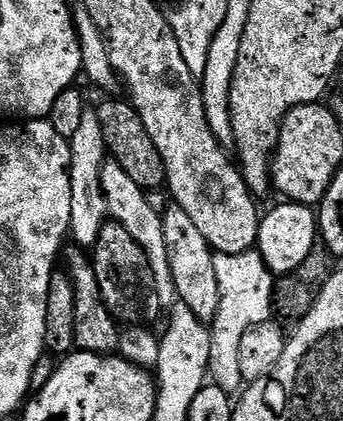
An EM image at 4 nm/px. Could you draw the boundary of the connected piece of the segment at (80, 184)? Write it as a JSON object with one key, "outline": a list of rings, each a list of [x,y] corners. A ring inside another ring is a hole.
{"outline":[[[87,110],[84,122],[70,140],[70,180],[72,181],[72,221],[70,235],[73,242],[83,249],[94,249],[98,244],[100,231],[108,221],[110,210],[102,188],[102,170],[108,161],[104,129],[100,129],[97,110]]]}

